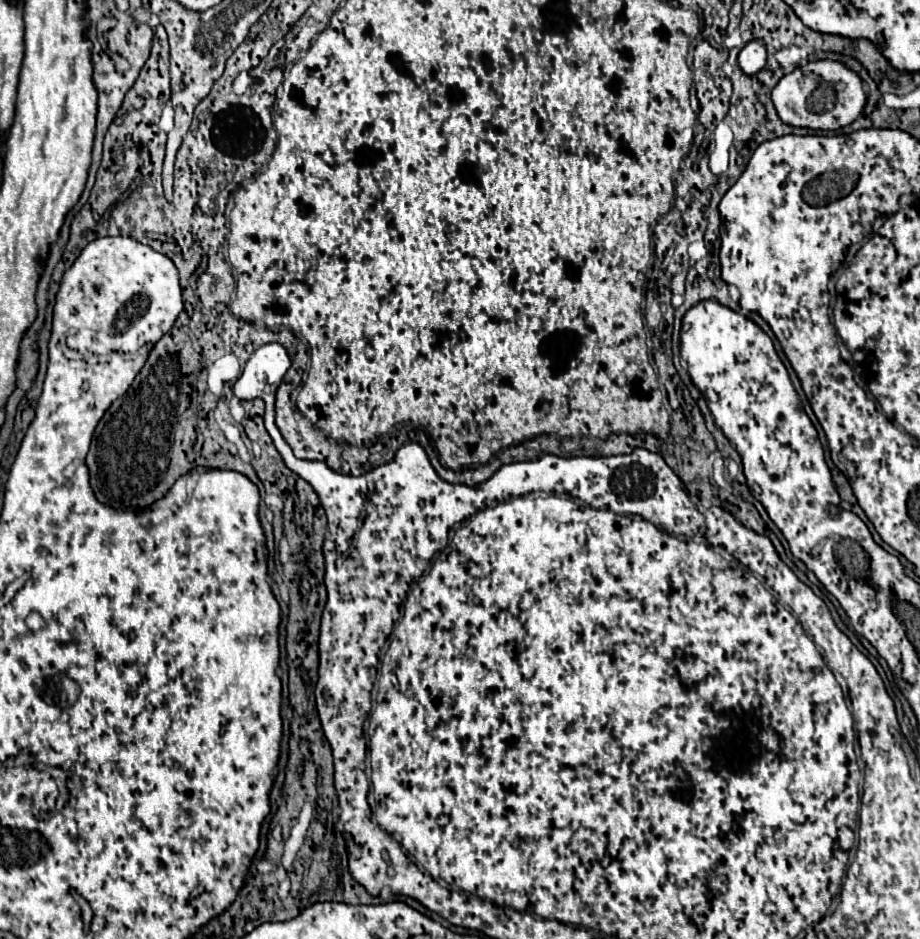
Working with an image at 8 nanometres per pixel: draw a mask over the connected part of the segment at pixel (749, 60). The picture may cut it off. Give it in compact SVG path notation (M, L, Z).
M749 42L739 52L739 68L747 76L753 76L753 74L761 72L763 66L765 66L765 60L767 60L767 50L759 42Z

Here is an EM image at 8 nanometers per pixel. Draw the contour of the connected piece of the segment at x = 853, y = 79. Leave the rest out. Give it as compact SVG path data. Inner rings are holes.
M831 60L809 62L783 76L773 88L773 104L781 122L795 128L839 130L859 118L865 108L865 100L867 96L861 78L855 72L843 68L839 62Z

